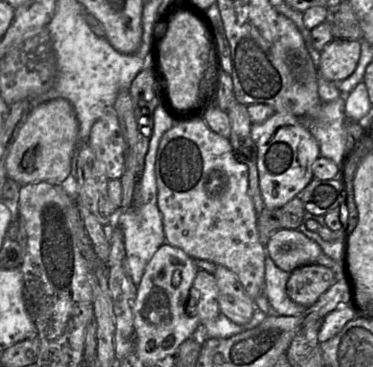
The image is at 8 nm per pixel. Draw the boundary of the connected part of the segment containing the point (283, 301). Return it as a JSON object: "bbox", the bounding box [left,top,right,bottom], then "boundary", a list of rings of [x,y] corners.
{"bbox":[264,249,308,316],"boundary":[[[267,249],[264,274],[264,294],[268,299],[272,313],[280,316],[297,316],[305,312],[308,307],[292,301],[286,292],[286,284],[291,272],[283,271],[276,266]]]}

